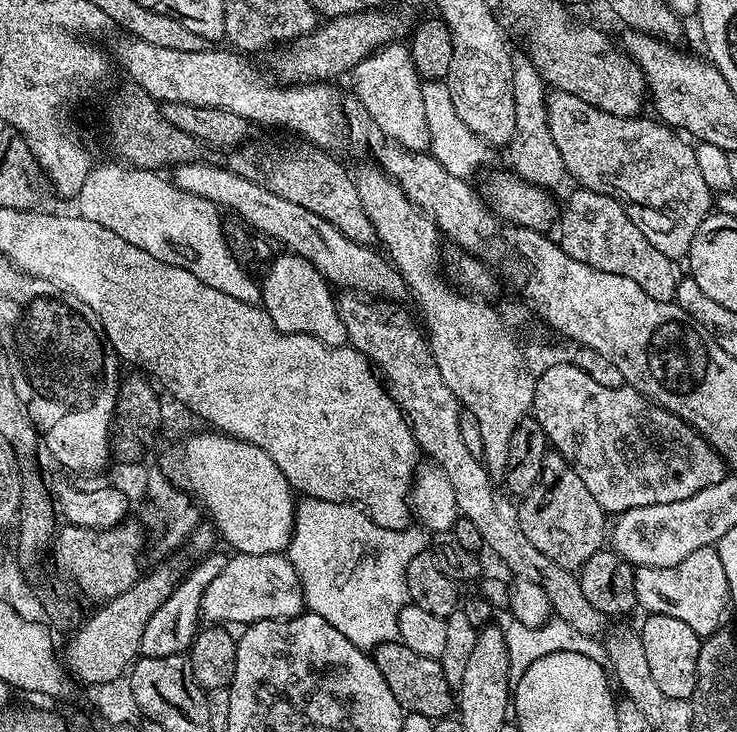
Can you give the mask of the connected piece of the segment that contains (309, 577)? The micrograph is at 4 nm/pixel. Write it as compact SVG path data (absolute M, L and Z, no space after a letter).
M301 499L286 555L300 576L307 611L326 618L334 630L365 650L397 639L398 618L410 603L406 582L410 558L430 544L425 529L417 527L390 530L378 526L357 505Z

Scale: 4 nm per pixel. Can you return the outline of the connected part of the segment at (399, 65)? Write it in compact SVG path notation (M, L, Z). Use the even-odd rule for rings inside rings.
M397 42L387 44L384 48L379 48L377 52L370 55L358 66L353 68L350 79L356 83L356 96L359 107L365 108L368 117L378 125L385 136L401 144L406 150L411 152L428 152L431 146L430 127L427 126L425 103L422 98L422 77L416 72L412 49L407 43Z

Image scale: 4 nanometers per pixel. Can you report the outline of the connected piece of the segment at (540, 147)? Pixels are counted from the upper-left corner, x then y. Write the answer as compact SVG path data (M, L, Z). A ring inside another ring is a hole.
M529 60L517 61L514 72L515 139L508 145L509 167L523 179L536 186L553 188L565 179L565 163L553 142L548 126L548 86Z

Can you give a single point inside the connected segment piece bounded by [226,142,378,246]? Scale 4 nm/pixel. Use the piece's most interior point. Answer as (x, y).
(306, 174)

